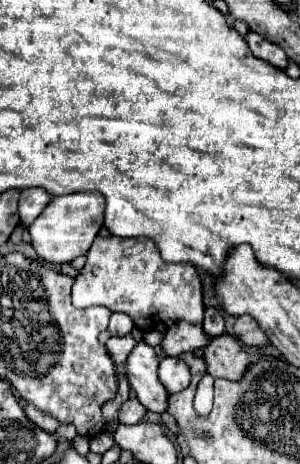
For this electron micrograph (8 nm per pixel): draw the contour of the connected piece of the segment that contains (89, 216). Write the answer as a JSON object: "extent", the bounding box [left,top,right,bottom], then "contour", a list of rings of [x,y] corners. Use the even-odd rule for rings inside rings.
{"extent":[28,192,104,264],"contour":[[[74,192],[74,194],[52,198],[50,204],[44,208],[44,212],[28,228],[32,236],[32,248],[36,250],[38,258],[42,258],[48,264],[72,262],[76,256],[82,256],[90,250],[94,238],[104,226],[102,214],[104,214],[102,194]]]}

